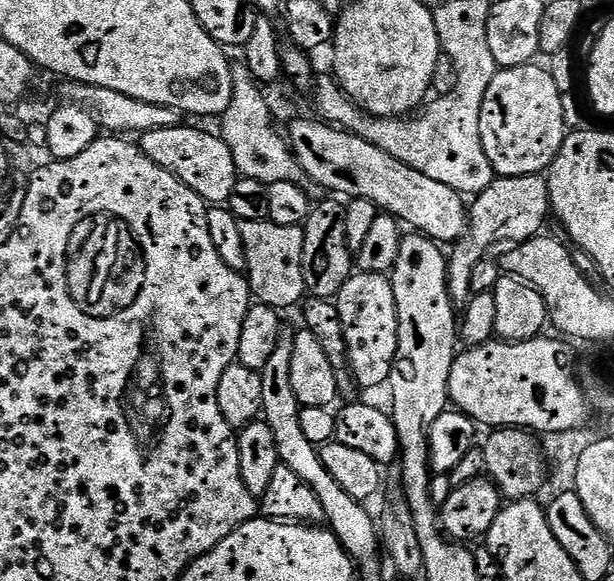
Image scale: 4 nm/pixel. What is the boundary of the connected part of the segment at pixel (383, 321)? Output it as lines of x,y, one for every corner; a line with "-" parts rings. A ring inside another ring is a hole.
367,271
351,274
336,302
340,321
344,321
344,341
355,384
359,388
389,384
398,352
398,306
393,282
386,275

